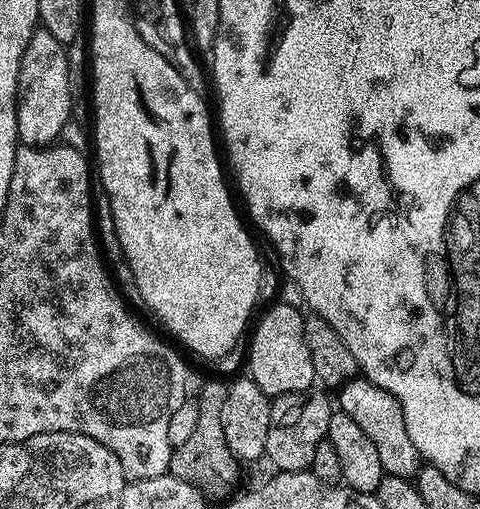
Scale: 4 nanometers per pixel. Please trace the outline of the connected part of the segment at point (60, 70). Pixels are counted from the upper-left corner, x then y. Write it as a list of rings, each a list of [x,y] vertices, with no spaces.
[[[36,30],[20,58],[18,75],[18,138],[23,145],[32,148],[50,146],[60,137],[66,124],[71,123],[70,116],[70,60],[66,57],[67,45],[56,42],[52,34],[45,30]]]

